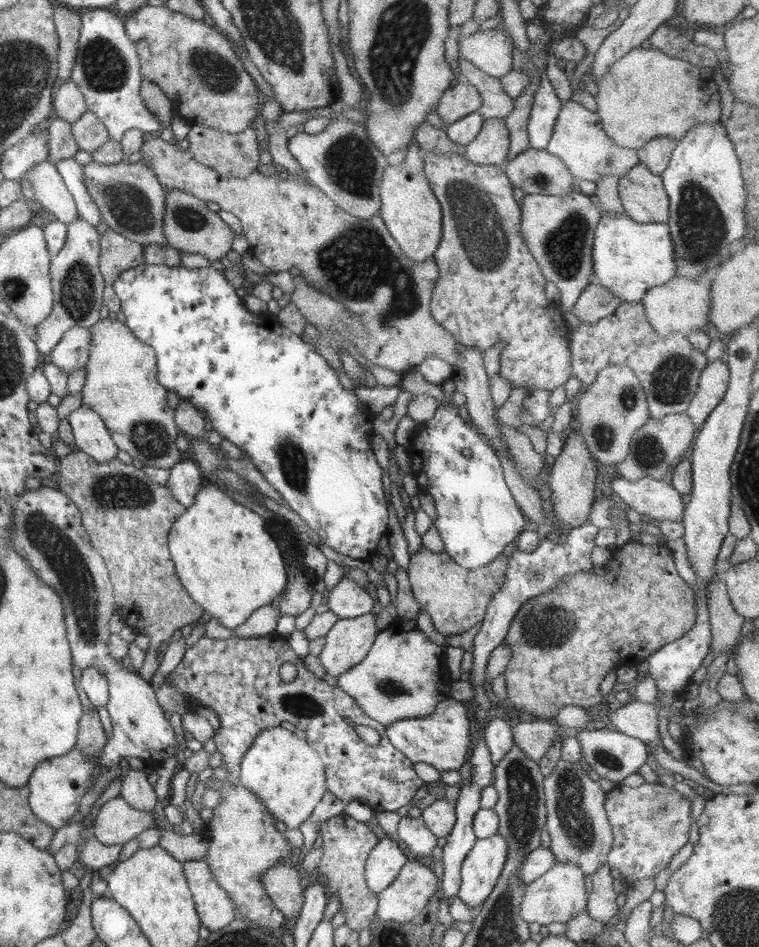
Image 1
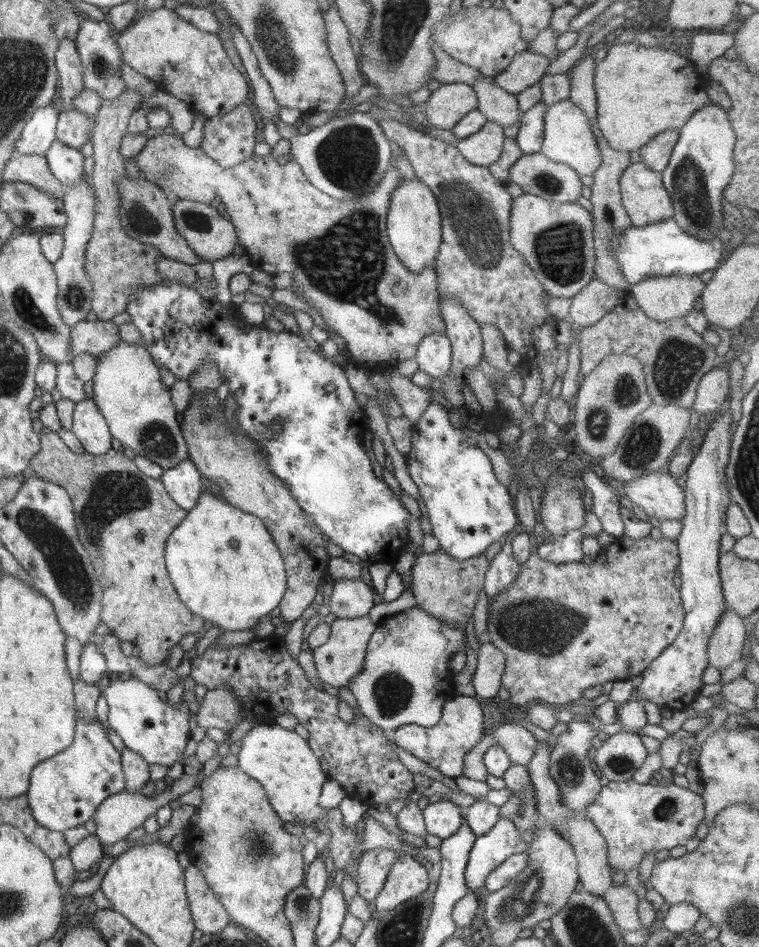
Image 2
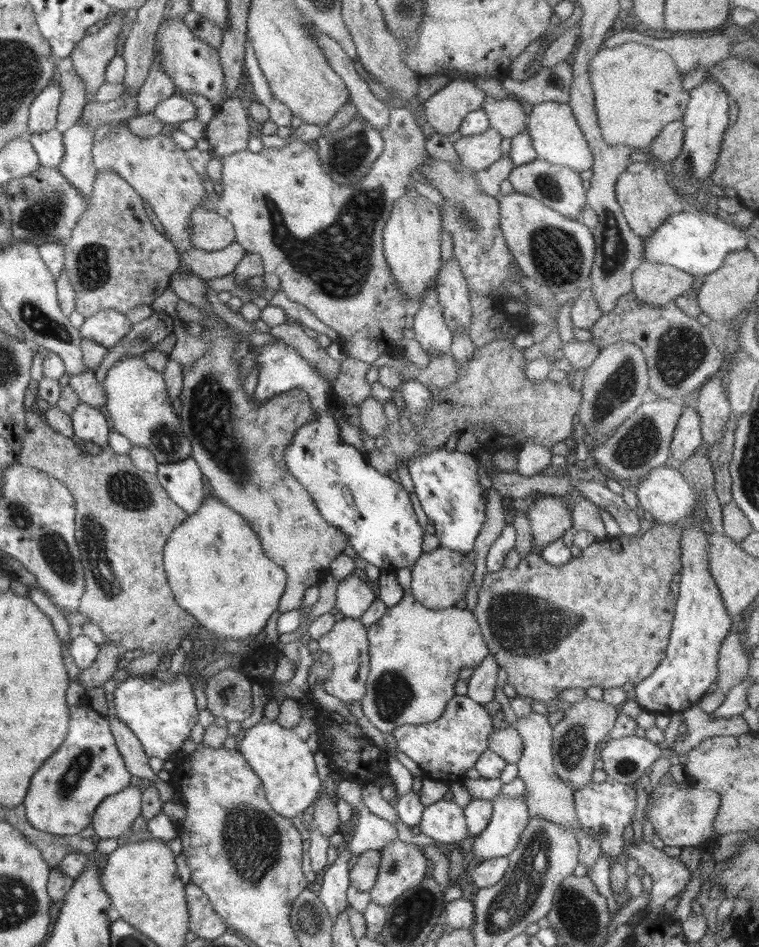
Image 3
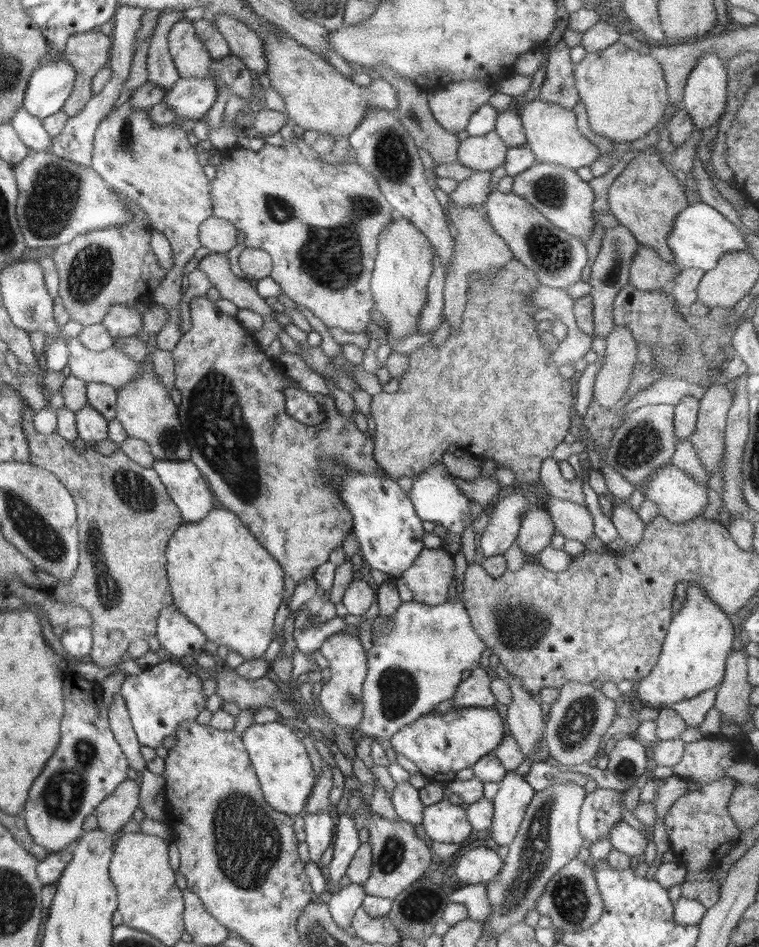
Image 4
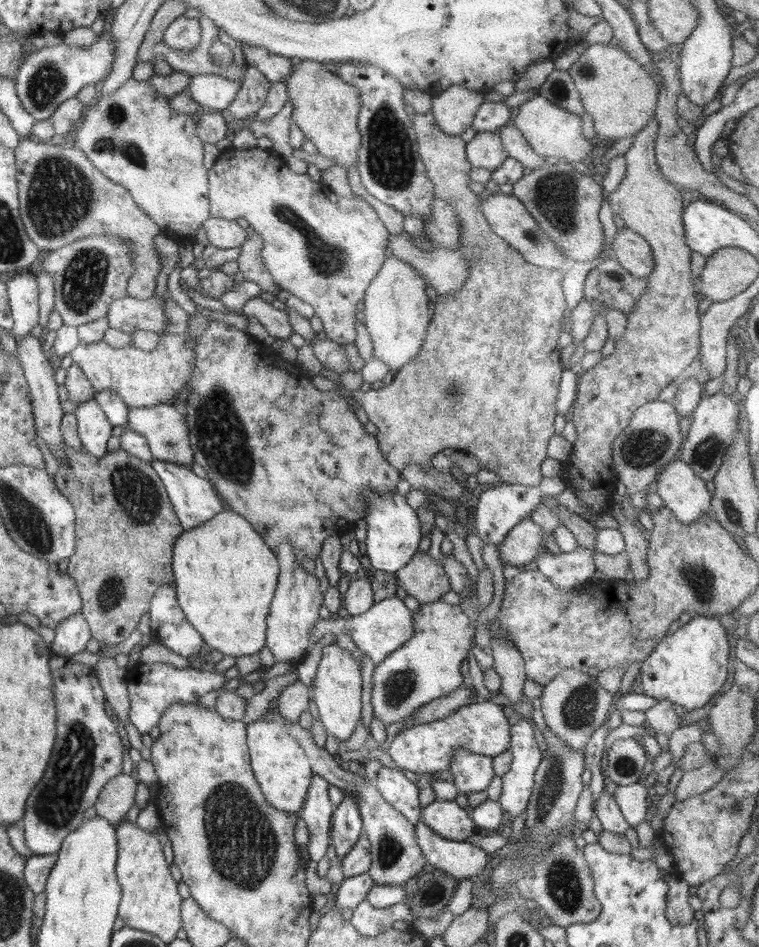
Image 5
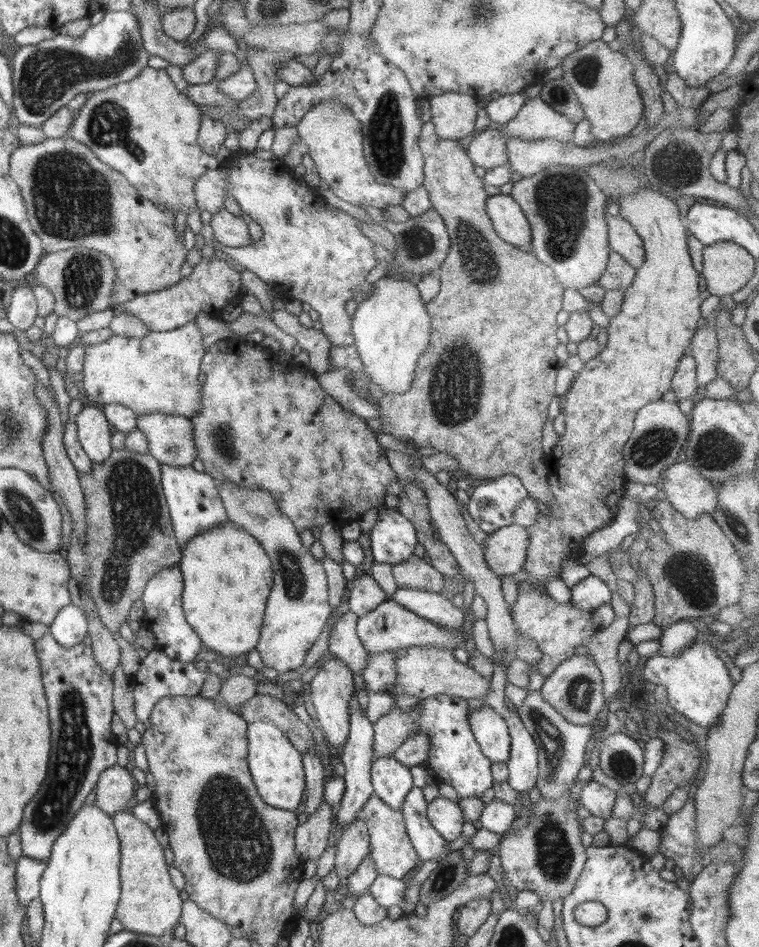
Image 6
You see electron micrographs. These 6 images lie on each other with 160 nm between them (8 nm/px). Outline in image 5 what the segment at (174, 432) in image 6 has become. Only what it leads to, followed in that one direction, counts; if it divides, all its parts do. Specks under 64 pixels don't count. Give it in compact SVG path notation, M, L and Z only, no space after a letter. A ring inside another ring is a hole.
M171 404L128 408L126 429L140 433L147 440L153 457L158 460L191 467L194 463L185 416Z

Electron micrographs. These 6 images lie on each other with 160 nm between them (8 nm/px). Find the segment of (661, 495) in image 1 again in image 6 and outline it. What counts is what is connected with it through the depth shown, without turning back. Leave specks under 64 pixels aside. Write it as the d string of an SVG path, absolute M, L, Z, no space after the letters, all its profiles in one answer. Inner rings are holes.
M687 461L671 464L663 479L662 490L667 500L686 518L698 518L717 508L718 492Z

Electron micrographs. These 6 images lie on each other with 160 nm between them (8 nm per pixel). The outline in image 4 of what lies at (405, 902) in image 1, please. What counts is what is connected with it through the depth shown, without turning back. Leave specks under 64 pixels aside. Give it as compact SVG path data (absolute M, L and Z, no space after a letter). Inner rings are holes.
M355 783L354 792L349 788L351 794L348 801L348 812L359 810L360 816L358 821L360 826L364 826L369 833L369 843L372 851L372 866L370 876L363 884L364 892L372 896L382 896L384 898L396 898L403 890L423 879L424 872L430 866L432 860L431 847L428 840L424 840L415 832L415 826L398 819L398 821L390 821L379 815L370 813L368 803L364 806L361 803L360 790L358 784Z

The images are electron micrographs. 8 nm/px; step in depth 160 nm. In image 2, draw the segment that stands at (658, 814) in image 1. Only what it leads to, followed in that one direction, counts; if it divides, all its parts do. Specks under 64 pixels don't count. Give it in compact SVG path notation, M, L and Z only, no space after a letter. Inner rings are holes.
M633 778L624 782L616 782L616 781L608 781L606 786L602 787L602 790L595 797L595 801L587 806L587 814L588 818L594 823L600 835L606 839L607 844L607 855L609 860L609 865L612 867L614 871L623 870L625 873L629 870L634 870L634 868L639 868L640 862L642 862L642 858L646 856L646 854L650 854L650 852L657 852L658 850L664 849L672 849L674 846L684 846L690 840L690 838L696 836L696 832L700 821L705 818L704 812L704 799L702 796L690 791L690 789L685 787L680 787L675 783L664 783L653 786L652 784L640 784L636 782Z

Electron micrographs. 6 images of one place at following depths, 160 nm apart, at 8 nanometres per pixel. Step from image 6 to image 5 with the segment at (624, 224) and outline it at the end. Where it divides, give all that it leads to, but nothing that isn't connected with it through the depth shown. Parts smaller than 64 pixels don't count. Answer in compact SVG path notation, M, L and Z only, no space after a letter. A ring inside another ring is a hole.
M625 227L618 230L613 242L614 258L632 276L647 279L655 262L650 245L637 232Z

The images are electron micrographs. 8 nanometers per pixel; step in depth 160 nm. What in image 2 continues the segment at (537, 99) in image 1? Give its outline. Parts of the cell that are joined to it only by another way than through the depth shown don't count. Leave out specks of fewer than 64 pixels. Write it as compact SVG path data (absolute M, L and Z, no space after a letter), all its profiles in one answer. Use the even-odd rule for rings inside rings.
M539 102L520 118L520 128L516 136L516 146L524 155L540 153L544 137L544 111L546 106Z

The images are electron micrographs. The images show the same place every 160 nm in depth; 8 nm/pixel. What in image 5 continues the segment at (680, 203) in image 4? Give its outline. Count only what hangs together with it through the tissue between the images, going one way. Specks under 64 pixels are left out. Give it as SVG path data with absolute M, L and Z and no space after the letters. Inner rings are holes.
M654 117L634 136L634 142L623 156L626 160L626 174L616 190L606 195L614 214L624 220L630 230L637 232L650 245L654 257L654 268L647 278L645 294L635 304L634 310L627 315L627 327L622 338L615 341L612 354L591 369L585 369L577 384L576 399L570 409L568 419L576 428L577 439L568 460L564 463L567 470L568 486L575 490L578 500L589 515L608 512L614 503L613 491L619 482L614 470L611 444L618 438L630 422L634 411L643 404L655 401L658 395L675 380L680 379L690 364L700 355L701 314L698 313L698 281L691 277L691 258L693 250L686 244L682 216L682 190L668 182L655 157L658 123Z

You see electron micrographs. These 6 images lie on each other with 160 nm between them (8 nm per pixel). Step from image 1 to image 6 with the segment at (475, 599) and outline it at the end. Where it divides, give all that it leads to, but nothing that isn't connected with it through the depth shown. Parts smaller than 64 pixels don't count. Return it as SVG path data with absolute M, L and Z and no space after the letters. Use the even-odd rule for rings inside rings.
M425 559L415 563L402 562L392 568L392 574L398 588L410 588L443 594L448 580L435 570Z

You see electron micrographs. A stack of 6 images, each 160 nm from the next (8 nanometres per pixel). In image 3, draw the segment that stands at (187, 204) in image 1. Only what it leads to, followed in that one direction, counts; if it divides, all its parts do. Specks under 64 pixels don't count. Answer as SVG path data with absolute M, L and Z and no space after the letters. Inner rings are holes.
M203 206L190 214L190 240L194 247L212 252L235 241L235 228L222 216Z

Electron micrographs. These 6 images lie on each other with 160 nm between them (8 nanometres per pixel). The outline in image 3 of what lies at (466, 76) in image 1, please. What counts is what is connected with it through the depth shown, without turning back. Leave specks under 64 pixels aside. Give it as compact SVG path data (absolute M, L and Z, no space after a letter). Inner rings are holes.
M487 96L481 110L488 116L490 127L494 128L502 139L512 139L516 134L527 130L527 113L517 100L494 100Z

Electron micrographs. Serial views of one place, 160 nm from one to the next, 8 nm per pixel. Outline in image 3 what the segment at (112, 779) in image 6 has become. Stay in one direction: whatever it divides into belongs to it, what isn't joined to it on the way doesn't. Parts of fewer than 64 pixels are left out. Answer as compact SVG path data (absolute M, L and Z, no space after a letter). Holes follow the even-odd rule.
M128 785L102 800L91 823L96 835L101 839L123 837L131 831L136 817L141 814L141 794L142 785Z

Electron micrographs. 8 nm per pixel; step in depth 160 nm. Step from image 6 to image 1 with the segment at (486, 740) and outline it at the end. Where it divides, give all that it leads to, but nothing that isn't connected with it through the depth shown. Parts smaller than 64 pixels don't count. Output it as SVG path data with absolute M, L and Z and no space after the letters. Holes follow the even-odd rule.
M451 696L437 704L434 714L425 717L397 720L385 726L386 736L408 760L414 764L425 762L444 771L447 775L456 772L469 758L470 716L466 706Z

